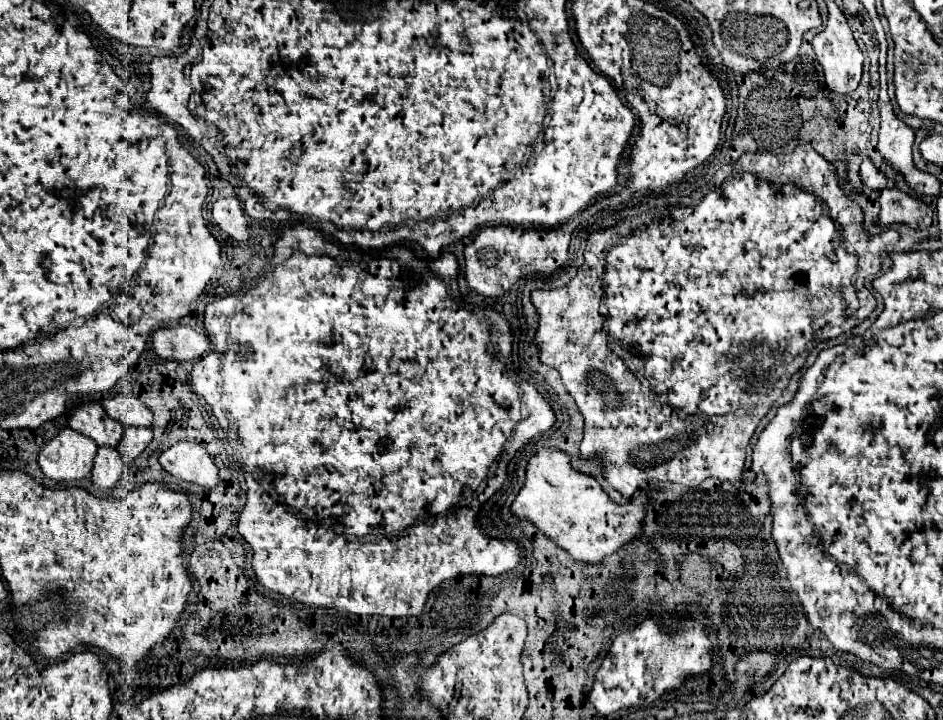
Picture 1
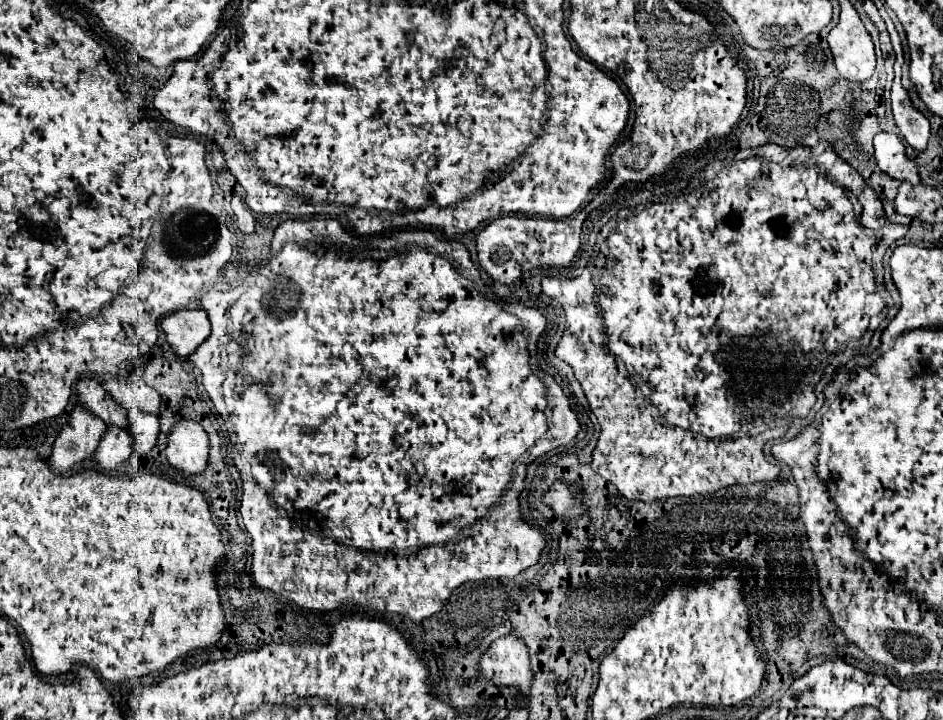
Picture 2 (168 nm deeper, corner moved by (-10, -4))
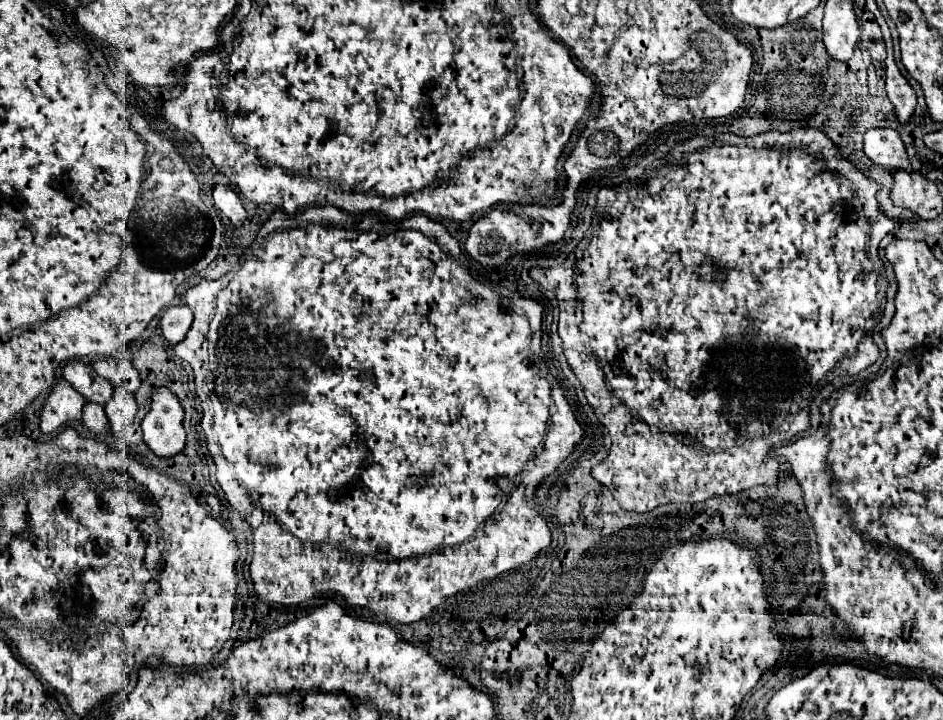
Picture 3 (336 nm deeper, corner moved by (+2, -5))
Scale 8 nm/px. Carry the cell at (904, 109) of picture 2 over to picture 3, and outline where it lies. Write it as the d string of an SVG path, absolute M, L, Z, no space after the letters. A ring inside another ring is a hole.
M882 13L874 15L880 29L882 29L882 35L884 35L884 41L886 41L886 51L888 51L888 57L886 57L886 95L890 99L890 103L894 105L896 109L896 119L900 125L908 125L910 119L912 119L912 113L916 109L916 93L914 89L908 85L908 81L900 75L896 63L894 63L894 55L892 55L892 37L890 37L890 31L888 31L888 25L882 17Z

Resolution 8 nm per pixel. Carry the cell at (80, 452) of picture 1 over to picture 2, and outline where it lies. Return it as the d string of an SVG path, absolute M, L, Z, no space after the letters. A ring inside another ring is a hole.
M78 402L70 412L70 422L60 430L54 442L52 468L56 472L66 472L84 458L90 458L98 448L104 430L106 424L90 410L84 410L84 406Z

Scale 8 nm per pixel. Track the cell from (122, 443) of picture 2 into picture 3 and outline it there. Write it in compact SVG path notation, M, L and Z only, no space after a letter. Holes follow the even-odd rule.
M86 403L84 413L82 413L82 421L84 421L86 429L92 431L96 437L102 437L102 435L108 433L108 419L106 419L102 405Z

